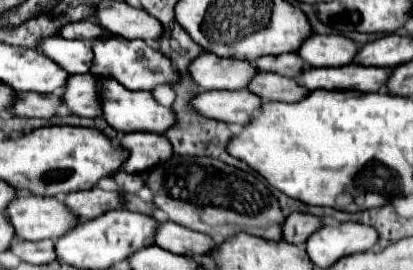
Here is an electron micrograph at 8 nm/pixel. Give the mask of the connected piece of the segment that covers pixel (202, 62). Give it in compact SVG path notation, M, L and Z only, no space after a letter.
M200 53L190 65L188 73L196 85L200 85L204 91L210 89L242 89L248 85L250 77L258 73L258 69L250 61L236 61L236 59L224 59L214 53Z

